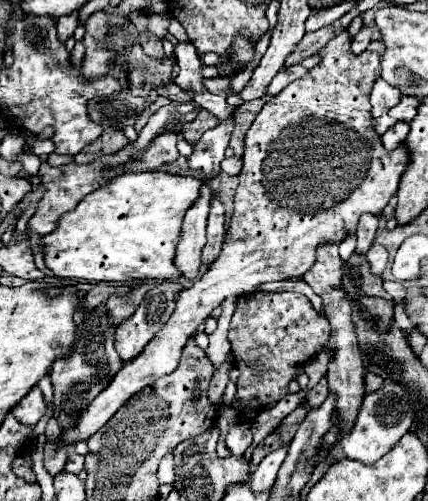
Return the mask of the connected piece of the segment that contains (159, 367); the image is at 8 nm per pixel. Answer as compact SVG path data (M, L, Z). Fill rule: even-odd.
M341 31L325 45L325 49L319 51L321 63L317 67L309 69L305 77L287 85L279 95L263 105L245 135L243 169L239 173L239 187L235 191L235 211L219 259L197 283L193 283L193 287L187 287L179 293L175 311L165 327L157 331L157 335L145 345L137 359L123 363L109 387L101 391L101 395L97 395L97 399L93 399L93 403L89 403L89 407L81 413L75 427L63 431L65 443L77 443L91 437L93 431L97 431L97 427L103 427L131 395L135 395L155 379L175 371L187 339L197 331L207 315L217 305L221 305L225 297L249 295L253 291L259 291L263 283L271 281L301 279L303 273L309 271L309 267L315 263L319 247L339 245L347 235L355 233L357 221L363 213L379 215L383 211L389 199L397 193L399 179L409 167L407 145L401 143L397 149L387 151L383 147L381 135L377 135L373 127L369 93L375 79L379 77L383 53L385 43L371 41L361 55L355 55L351 51L349 31Z

